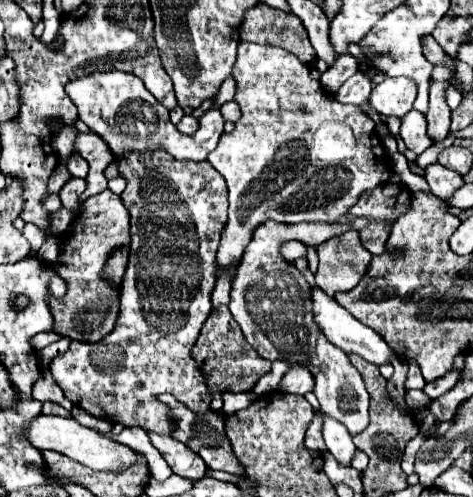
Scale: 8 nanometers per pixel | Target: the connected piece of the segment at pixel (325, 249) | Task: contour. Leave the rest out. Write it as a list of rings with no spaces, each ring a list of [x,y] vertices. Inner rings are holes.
[[[348,231],[336,239],[330,239],[316,251],[320,265],[314,279],[328,297],[356,287],[356,283],[368,271],[372,259],[372,253],[362,247],[356,231]]]

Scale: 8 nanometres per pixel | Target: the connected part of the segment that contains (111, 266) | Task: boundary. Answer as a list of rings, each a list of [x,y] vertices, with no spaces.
[[[128,247],[116,251],[116,255],[112,255],[112,259],[108,259],[106,275],[108,275],[116,285],[120,285],[120,279],[122,279],[124,267],[126,267],[126,263],[128,263],[126,259],[128,259]]]

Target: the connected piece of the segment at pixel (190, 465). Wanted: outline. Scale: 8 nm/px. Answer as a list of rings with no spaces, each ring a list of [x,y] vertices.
[[[148,431],[148,437],[152,445],[160,451],[164,461],[170,465],[172,473],[186,477],[186,479],[202,479],[206,473],[204,461],[190,451],[184,443],[168,437],[168,435],[158,435],[154,431]]]

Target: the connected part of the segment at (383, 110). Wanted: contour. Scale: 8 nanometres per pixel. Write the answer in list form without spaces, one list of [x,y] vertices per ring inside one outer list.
[[[396,77],[375,84],[370,95],[370,105],[384,117],[404,117],[416,99],[416,83],[412,79]]]

